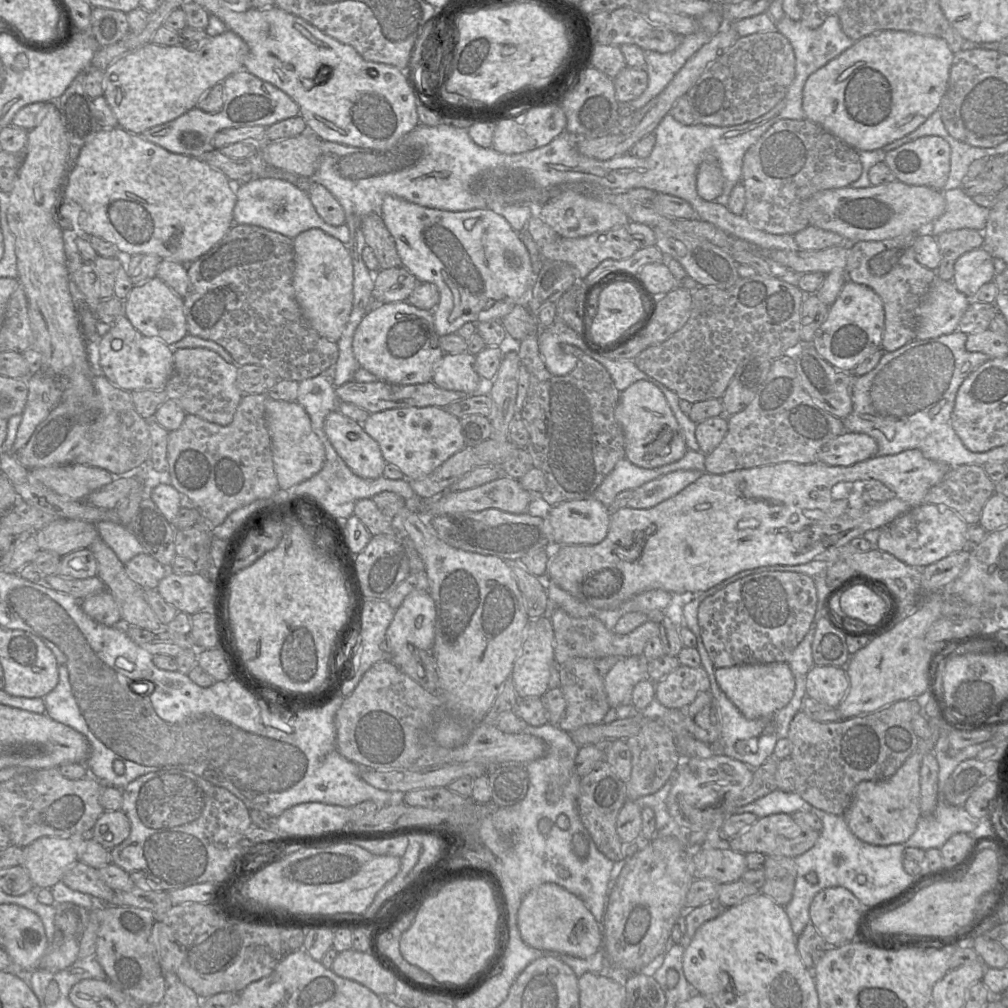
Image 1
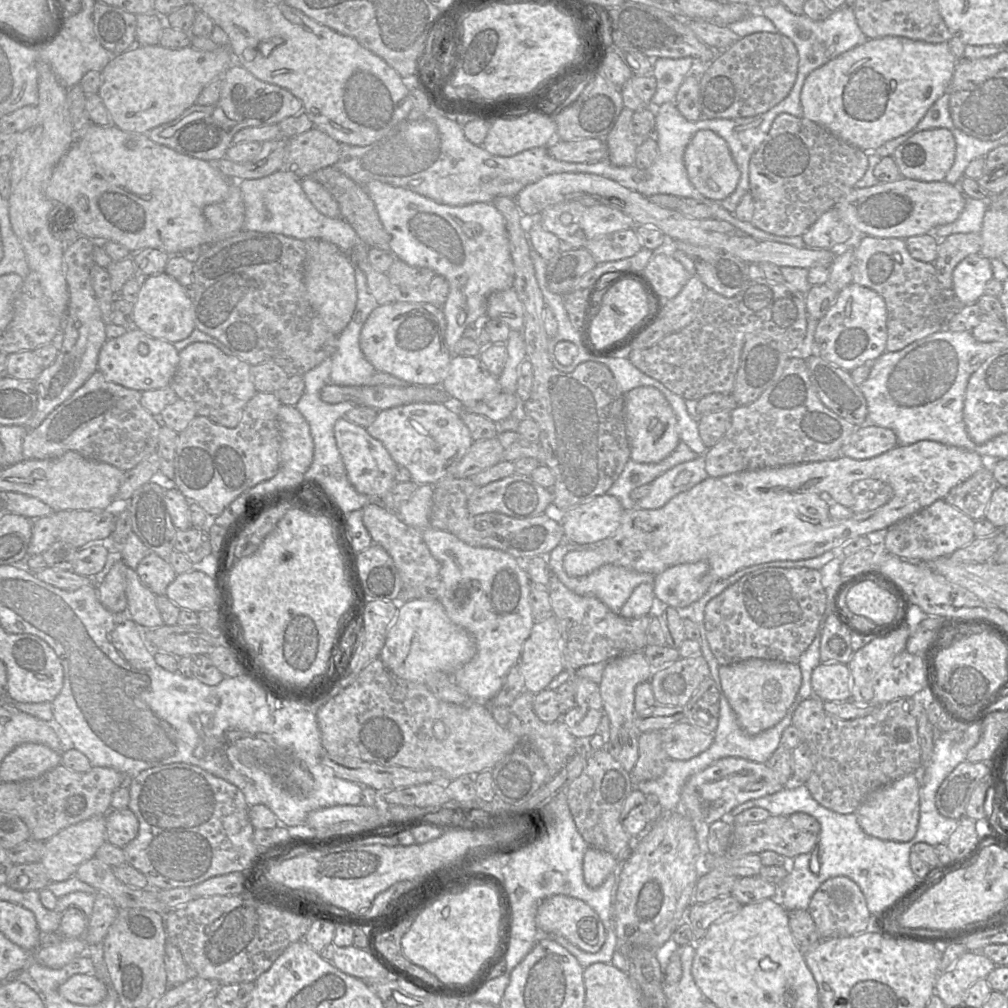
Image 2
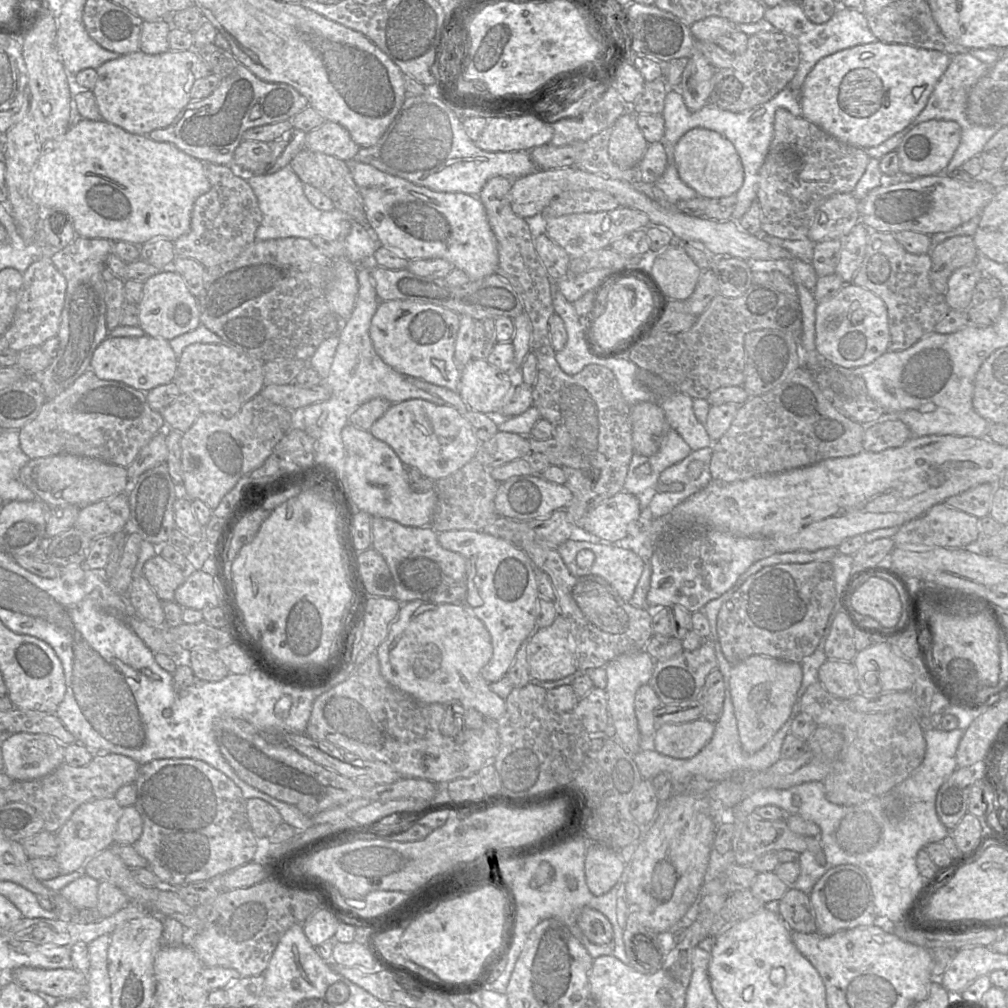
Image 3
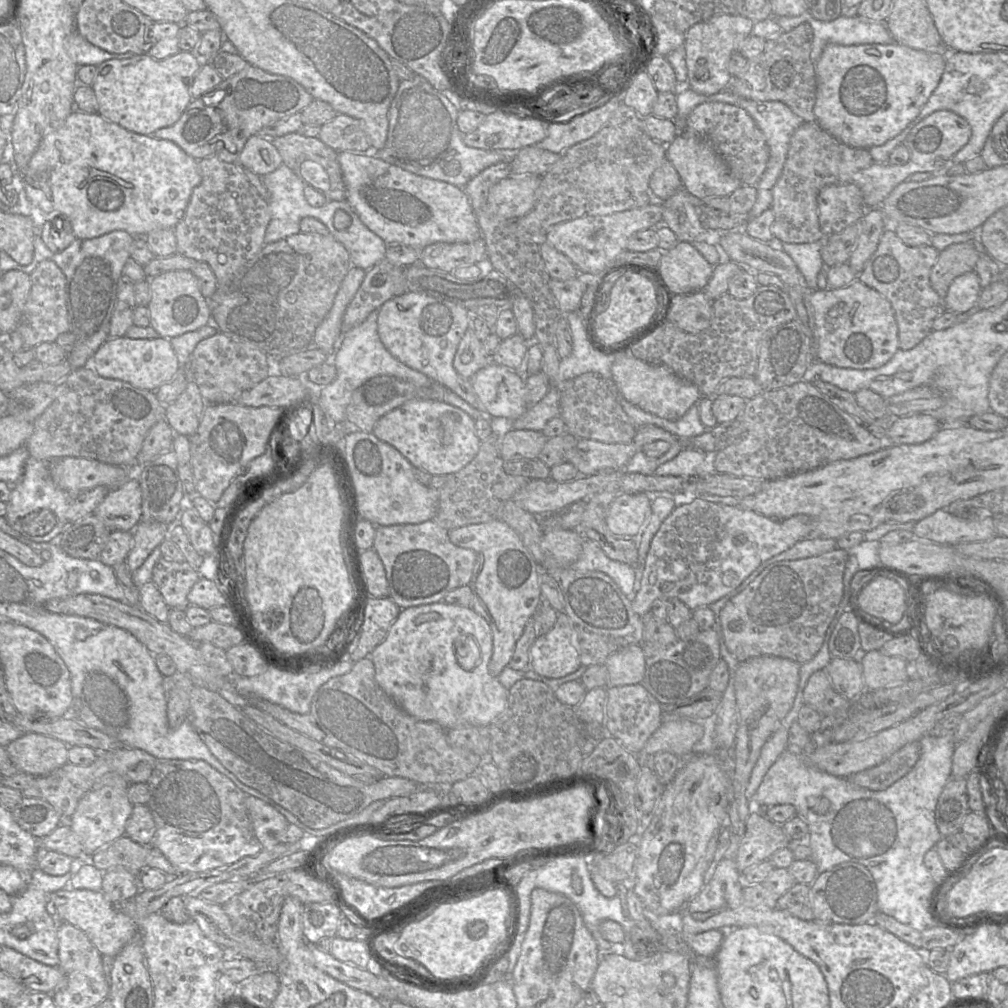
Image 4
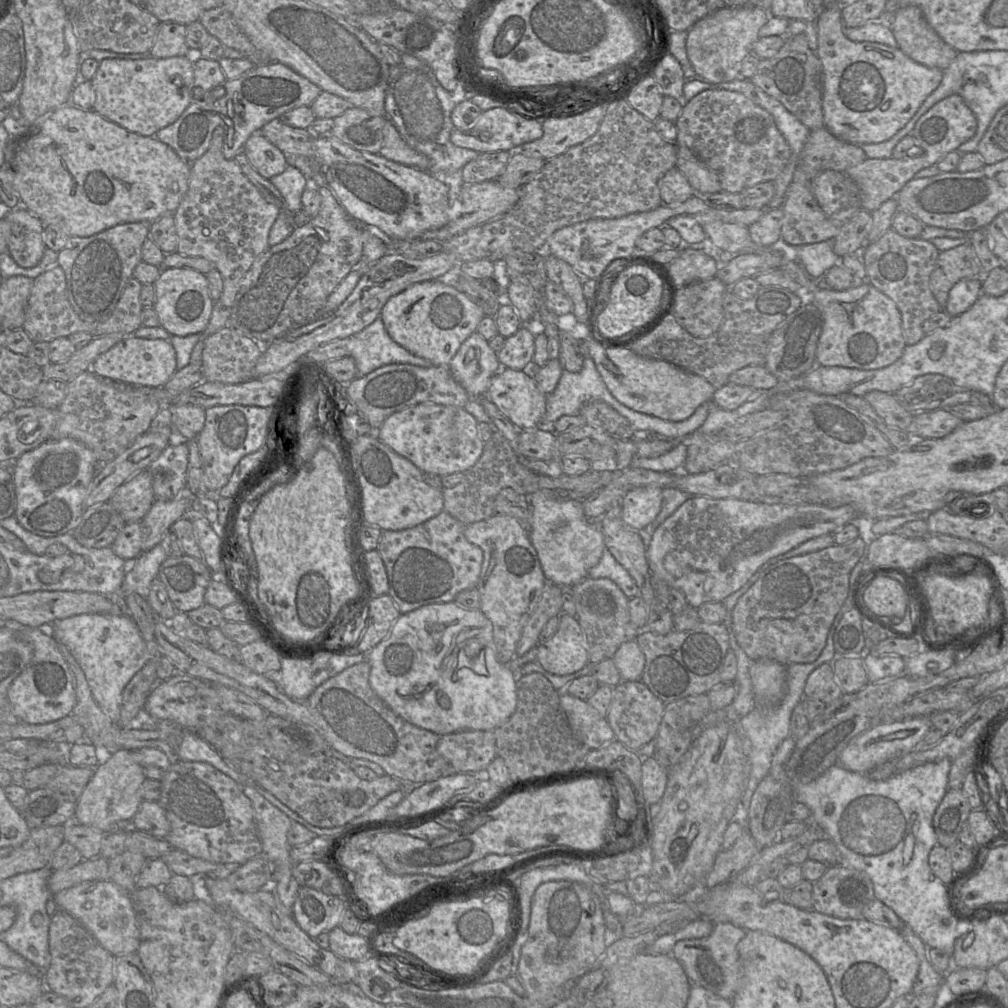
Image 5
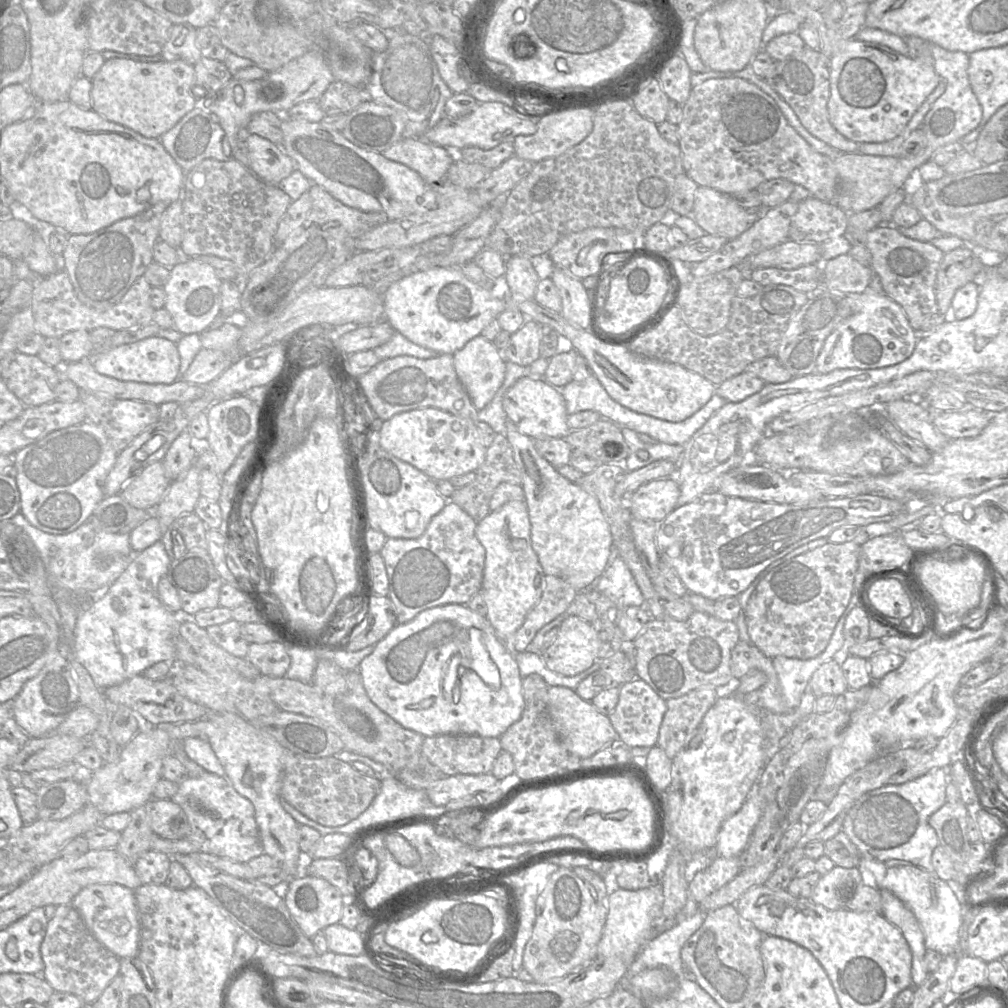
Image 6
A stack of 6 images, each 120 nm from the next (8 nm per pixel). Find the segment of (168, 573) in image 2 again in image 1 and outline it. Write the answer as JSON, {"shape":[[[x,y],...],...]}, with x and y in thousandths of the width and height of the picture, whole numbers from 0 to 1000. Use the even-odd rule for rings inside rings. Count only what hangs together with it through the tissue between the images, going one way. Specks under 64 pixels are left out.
{"shape":[[[146,549],[132,553],[124,560],[124,565],[130,575],[143,584],[155,584],[167,563]]]}

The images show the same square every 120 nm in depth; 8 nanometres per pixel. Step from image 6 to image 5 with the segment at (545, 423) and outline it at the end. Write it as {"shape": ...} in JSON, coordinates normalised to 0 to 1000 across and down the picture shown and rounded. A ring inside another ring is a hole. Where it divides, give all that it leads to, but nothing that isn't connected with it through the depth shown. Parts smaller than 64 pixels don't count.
{"shape":[[[498,364],[487,375],[482,393],[513,425],[539,422],[543,392],[518,367]]]}

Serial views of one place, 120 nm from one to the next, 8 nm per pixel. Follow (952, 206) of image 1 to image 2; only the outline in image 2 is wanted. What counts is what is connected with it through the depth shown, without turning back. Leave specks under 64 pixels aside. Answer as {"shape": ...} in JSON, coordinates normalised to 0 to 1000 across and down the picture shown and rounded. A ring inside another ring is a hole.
{"shape":[[[959,195],[957,206],[952,214],[944,221],[929,226],[926,229],[927,235],[936,238],[948,231],[972,231],[980,206],[979,199]]]}

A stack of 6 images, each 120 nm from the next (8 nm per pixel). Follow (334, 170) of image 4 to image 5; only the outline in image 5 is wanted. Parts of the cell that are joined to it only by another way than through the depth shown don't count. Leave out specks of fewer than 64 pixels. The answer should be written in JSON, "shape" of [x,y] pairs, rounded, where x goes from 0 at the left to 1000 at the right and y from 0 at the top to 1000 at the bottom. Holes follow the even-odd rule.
{"shape":[[[273,117],[264,122],[257,132],[279,149],[286,164],[300,171],[305,186],[325,186],[318,159],[312,149],[312,136],[305,128],[287,125]]]}

